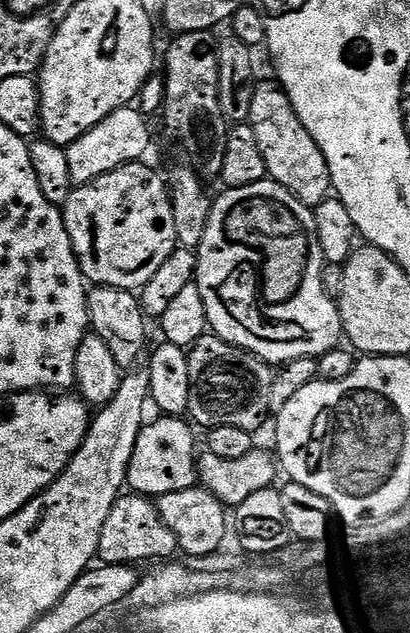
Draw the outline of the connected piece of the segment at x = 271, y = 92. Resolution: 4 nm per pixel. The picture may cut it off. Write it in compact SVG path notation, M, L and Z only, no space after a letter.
M262 79L258 83L251 98L251 114L247 122L255 130L255 142L259 142L259 150L263 150L263 162L267 162L269 171L268 179L295 194L303 206L315 209L319 202L331 196L333 179L329 173L329 161L323 158L323 150L319 150L315 138L311 138L307 126L299 122L299 114L295 114L295 106L291 106L285 89L280 83L270 80Z

